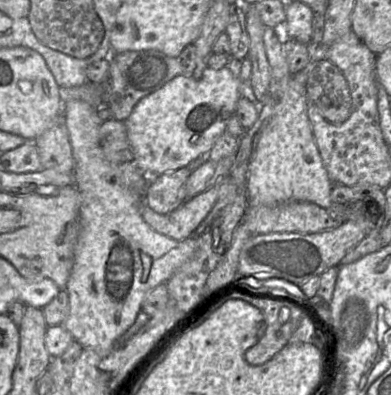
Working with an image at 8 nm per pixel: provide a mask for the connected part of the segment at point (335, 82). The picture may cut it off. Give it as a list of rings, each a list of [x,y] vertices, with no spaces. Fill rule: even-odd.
[[[326,58],[312,62],[306,95],[320,114],[332,124],[342,124],[351,112],[351,95],[341,70]]]

